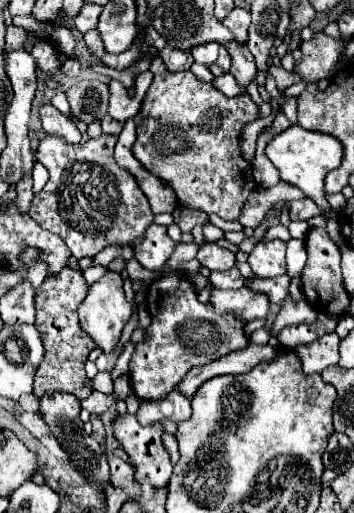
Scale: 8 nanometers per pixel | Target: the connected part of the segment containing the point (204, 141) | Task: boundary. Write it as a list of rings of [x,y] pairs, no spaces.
[[[160,57],[150,65],[154,81],[136,115],[134,157],[158,179],[166,181],[178,195],[182,207],[216,213],[238,221],[248,195],[256,189],[252,165],[242,157],[242,127],[260,117],[250,95],[226,97],[212,83],[204,83],[192,71],[170,73]]]

